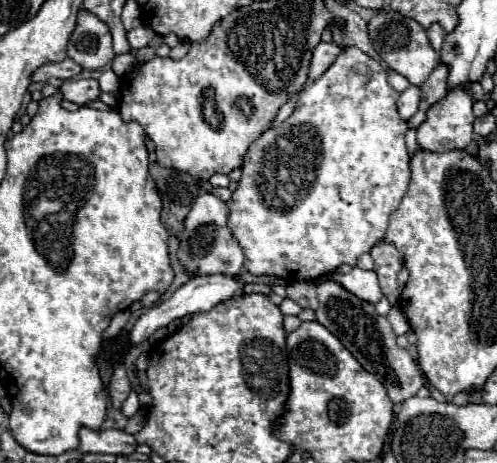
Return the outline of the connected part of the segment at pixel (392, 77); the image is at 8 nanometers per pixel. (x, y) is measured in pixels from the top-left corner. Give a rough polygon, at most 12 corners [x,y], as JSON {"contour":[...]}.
{"contour":[[388,70],[388,82],[402,92],[412,86],[404,76]]}

